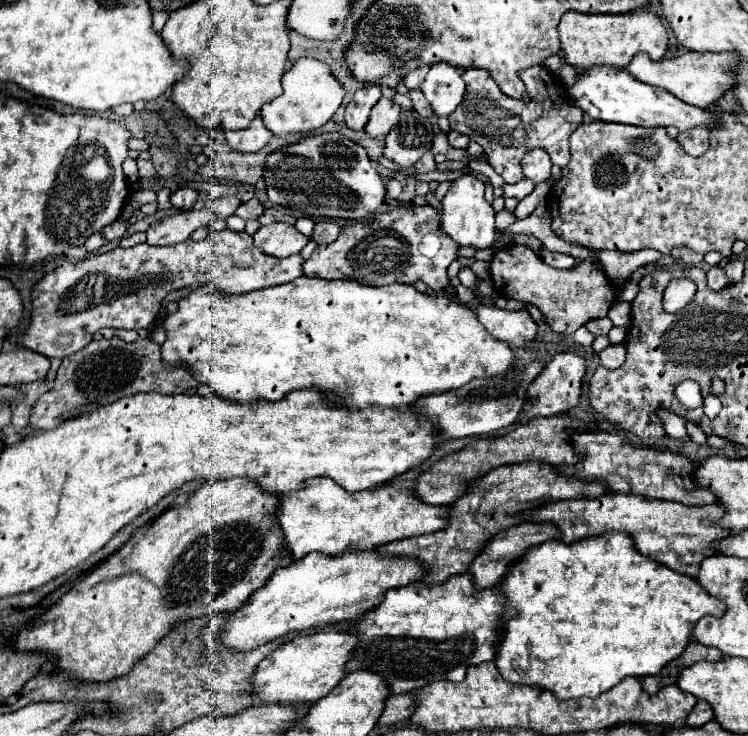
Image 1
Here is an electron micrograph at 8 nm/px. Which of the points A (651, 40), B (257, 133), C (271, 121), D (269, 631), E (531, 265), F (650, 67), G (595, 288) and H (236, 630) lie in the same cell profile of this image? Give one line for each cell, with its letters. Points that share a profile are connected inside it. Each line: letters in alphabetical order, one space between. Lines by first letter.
A
B
C
D H
E G
F

